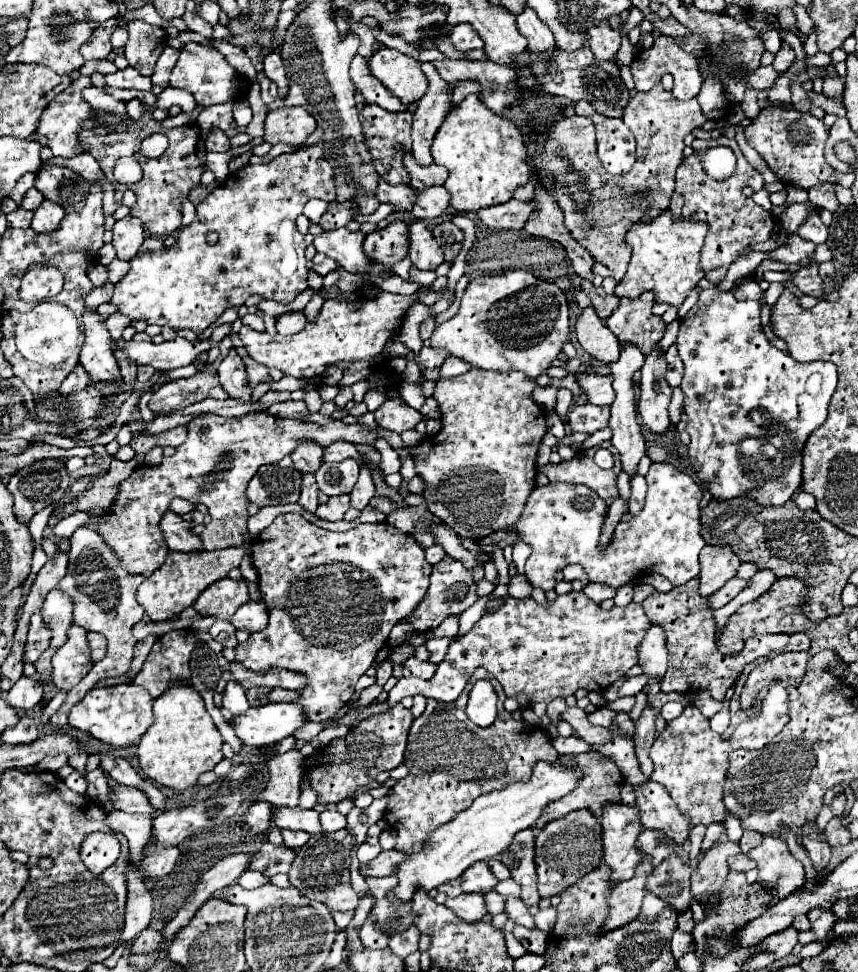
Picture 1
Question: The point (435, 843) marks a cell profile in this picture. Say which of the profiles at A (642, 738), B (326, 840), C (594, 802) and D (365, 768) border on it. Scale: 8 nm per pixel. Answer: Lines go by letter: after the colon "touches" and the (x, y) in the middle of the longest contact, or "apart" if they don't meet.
A: apart
B: apart
C: touches (561, 797)
D: apart

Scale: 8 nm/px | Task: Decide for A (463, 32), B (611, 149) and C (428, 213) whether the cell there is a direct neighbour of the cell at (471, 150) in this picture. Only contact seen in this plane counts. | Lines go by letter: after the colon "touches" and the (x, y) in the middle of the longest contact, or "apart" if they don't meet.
A: apart
B: apart
C: touches (449, 197)

